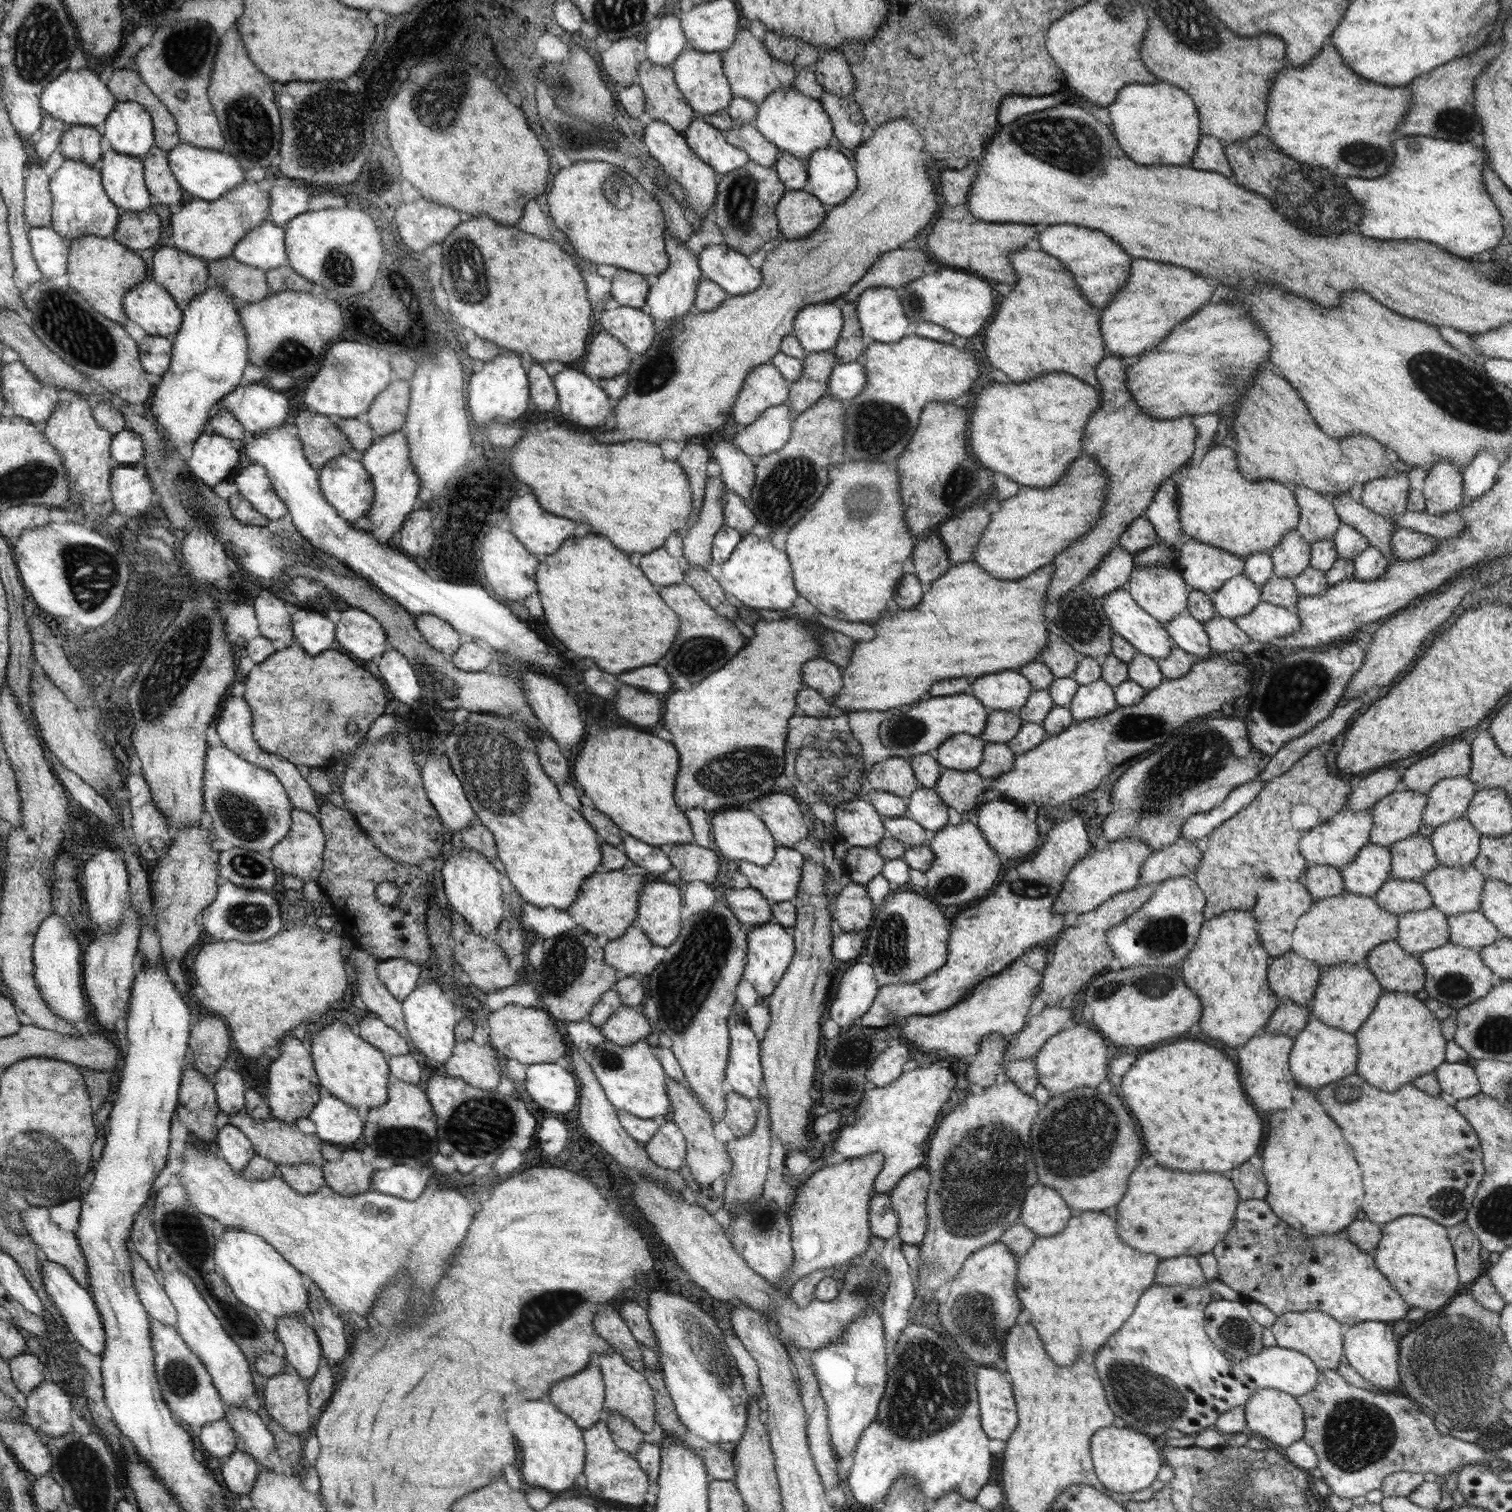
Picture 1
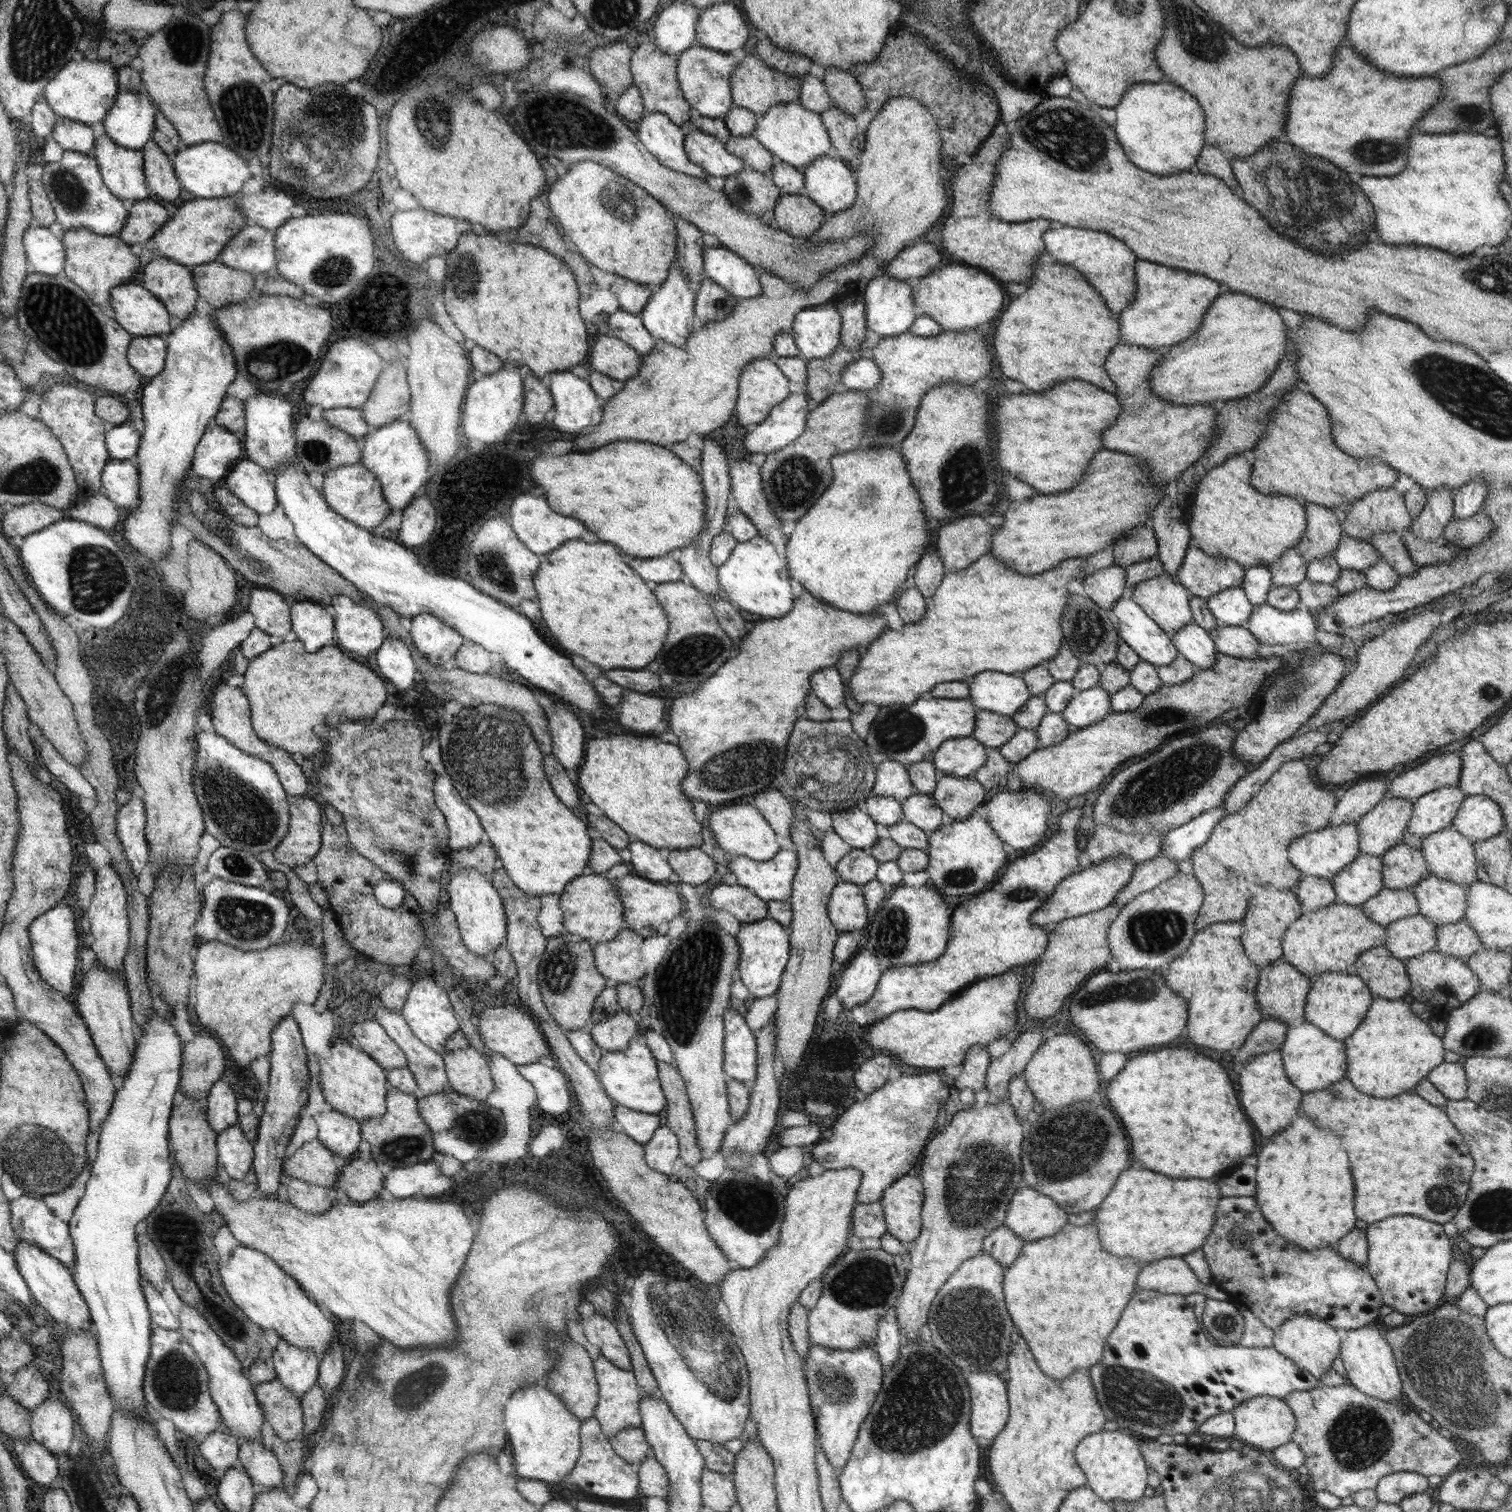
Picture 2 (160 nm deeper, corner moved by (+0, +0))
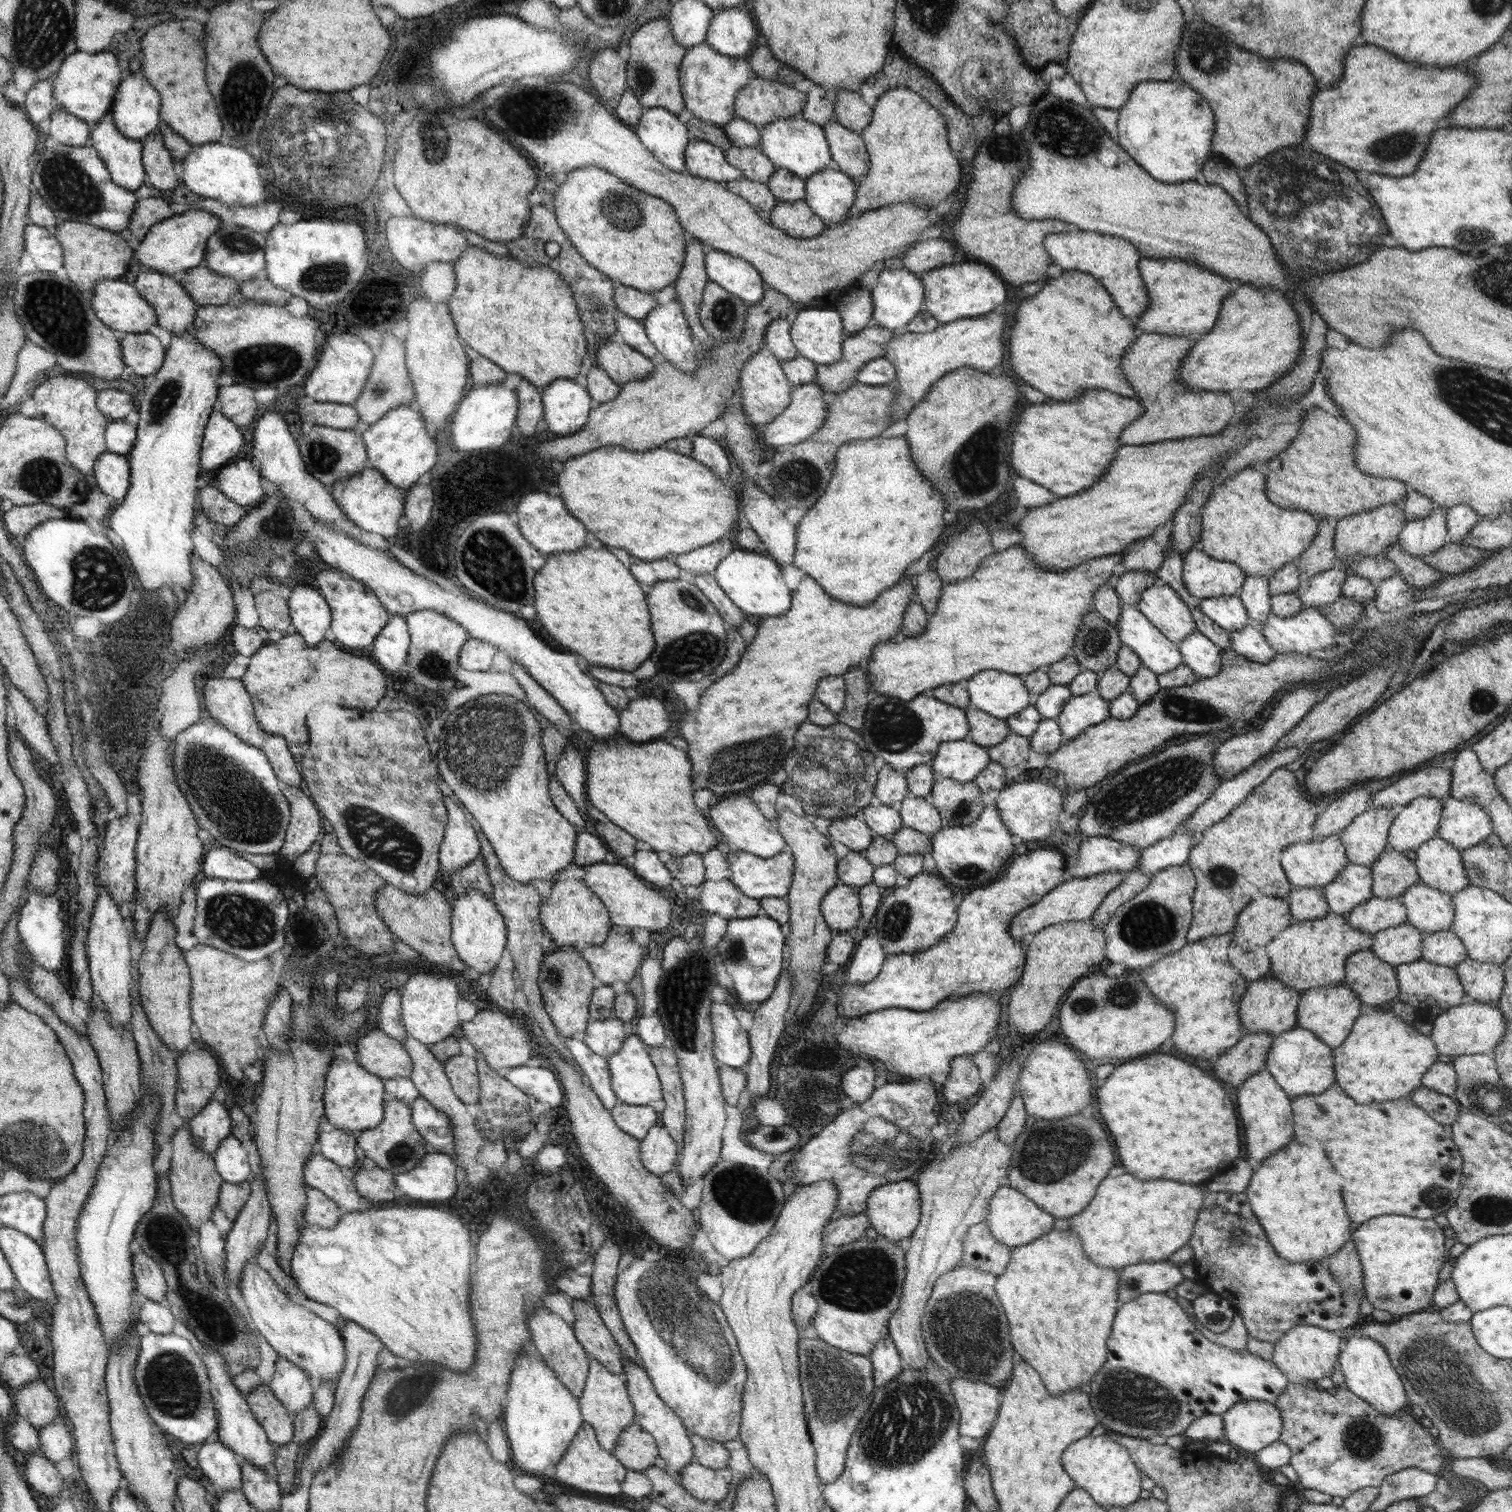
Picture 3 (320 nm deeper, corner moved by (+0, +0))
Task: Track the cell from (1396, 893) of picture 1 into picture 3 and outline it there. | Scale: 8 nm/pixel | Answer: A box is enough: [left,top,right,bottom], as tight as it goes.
[1347,897,1407,934]

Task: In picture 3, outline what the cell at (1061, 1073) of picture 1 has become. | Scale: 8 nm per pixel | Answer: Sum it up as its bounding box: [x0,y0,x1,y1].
[1020,1042,1092,1120]

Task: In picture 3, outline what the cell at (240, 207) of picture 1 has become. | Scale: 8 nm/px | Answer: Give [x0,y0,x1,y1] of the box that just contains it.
[136,206,222,277]

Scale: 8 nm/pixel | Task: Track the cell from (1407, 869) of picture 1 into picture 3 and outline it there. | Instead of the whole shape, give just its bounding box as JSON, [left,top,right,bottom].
[1371,850,1420,898]

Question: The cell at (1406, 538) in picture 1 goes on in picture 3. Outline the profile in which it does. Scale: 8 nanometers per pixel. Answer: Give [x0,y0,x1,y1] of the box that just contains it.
[1422,542,1491,575]

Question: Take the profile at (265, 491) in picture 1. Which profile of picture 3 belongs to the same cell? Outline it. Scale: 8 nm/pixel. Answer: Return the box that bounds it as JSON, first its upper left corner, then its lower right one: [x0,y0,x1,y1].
[213,456,264,507]

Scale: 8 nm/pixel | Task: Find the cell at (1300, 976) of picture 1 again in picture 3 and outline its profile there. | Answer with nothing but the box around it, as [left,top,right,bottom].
[1238,974,1300,1037]

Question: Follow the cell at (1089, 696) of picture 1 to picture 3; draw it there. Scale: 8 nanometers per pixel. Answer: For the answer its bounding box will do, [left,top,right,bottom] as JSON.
[1057,691,1110,742]

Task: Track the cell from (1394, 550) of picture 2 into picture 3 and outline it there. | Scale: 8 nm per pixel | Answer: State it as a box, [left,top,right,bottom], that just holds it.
[1385,542,1446,590]

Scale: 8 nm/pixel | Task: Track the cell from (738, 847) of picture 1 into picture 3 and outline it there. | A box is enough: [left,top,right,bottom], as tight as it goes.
[710,795,787,858]

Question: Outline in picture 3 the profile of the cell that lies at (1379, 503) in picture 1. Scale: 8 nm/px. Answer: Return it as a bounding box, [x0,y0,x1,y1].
[1333,503,1406,564]

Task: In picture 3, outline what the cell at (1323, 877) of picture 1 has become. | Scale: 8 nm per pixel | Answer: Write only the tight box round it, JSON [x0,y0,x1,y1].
[1283,887,1329,923]

